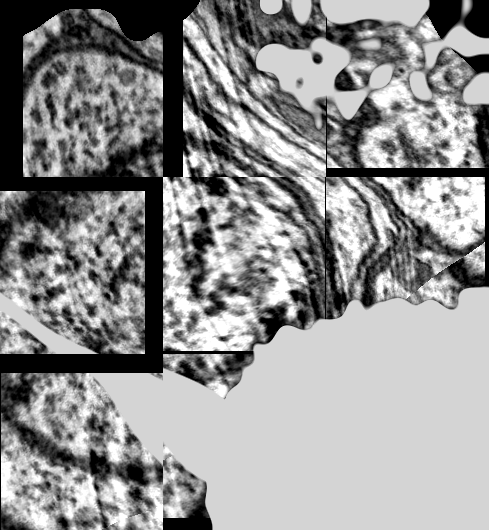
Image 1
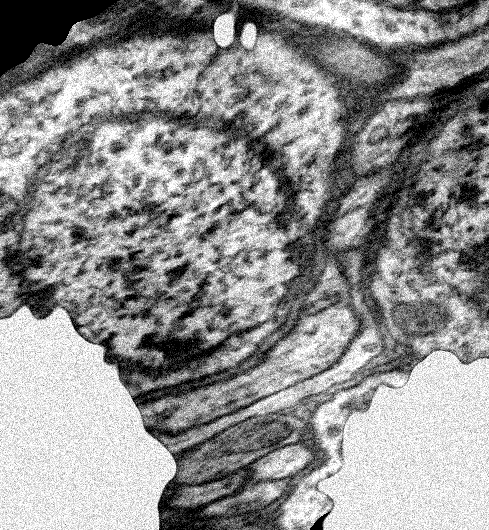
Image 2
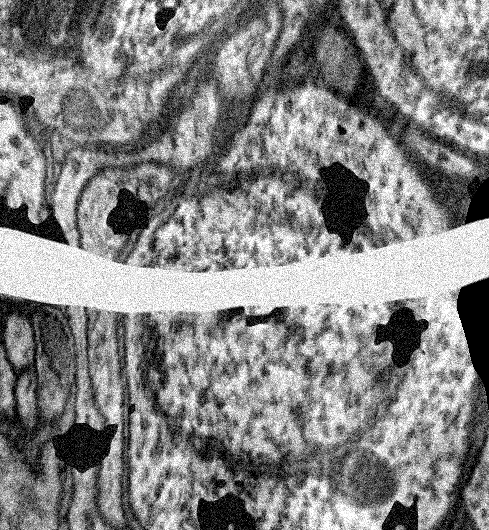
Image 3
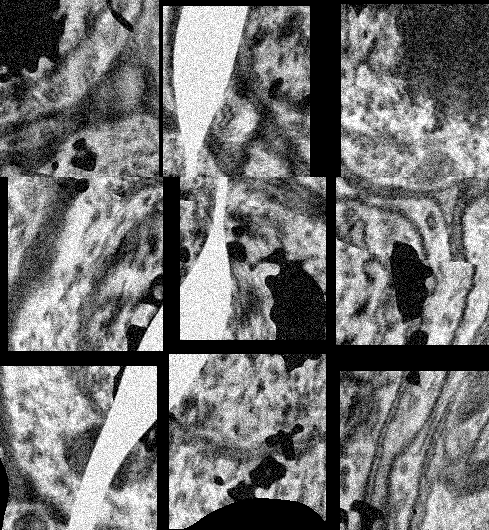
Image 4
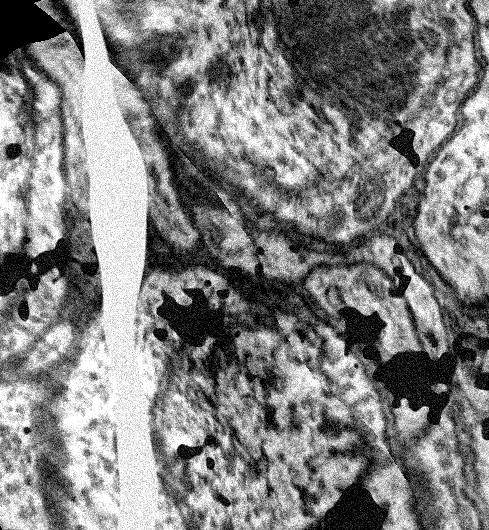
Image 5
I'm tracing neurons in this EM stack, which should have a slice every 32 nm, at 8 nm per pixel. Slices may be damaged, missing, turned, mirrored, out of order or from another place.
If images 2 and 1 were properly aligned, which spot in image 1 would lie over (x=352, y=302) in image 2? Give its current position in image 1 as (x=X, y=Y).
(x=361, y=258)

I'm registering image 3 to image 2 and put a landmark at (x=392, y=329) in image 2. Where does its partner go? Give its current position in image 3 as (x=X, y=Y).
(x=81, y=135)

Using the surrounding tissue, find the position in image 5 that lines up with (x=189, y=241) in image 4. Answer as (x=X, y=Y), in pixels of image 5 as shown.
(x=200, y=408)

